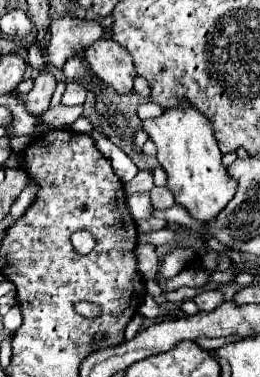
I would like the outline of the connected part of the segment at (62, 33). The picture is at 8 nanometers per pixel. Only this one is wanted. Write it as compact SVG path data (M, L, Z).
M61 17L49 25L49 41L41 47L47 53L49 65L63 69L65 61L75 53L89 47L93 41L101 37L105 27L99 19L79 19L79 17Z

